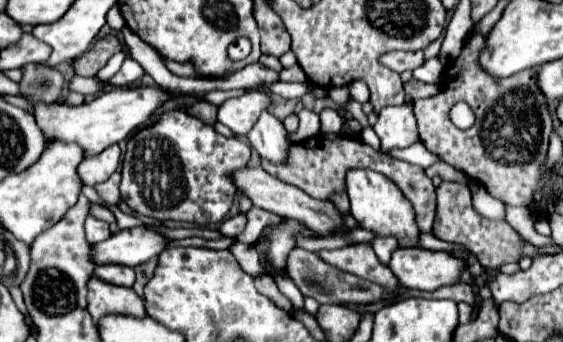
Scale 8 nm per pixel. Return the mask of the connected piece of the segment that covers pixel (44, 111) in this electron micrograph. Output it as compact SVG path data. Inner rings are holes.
M153 85L117 87L77 107L69 107L63 103L51 103L51 105L35 103L35 119L37 125L43 127L47 139L63 139L67 143L79 143L85 149L85 155L91 157L91 155L99 155L109 145L127 139L135 131L147 127L155 117L155 113L175 97L185 97L185 93L177 93Z

